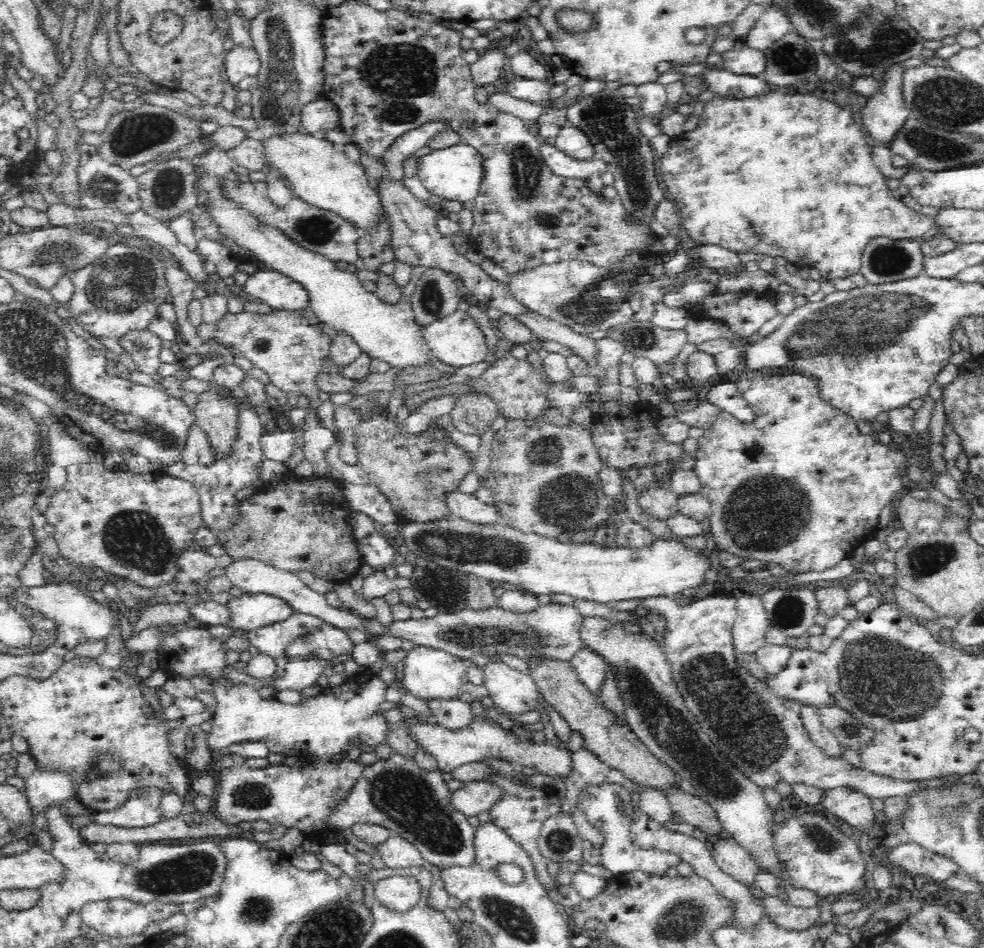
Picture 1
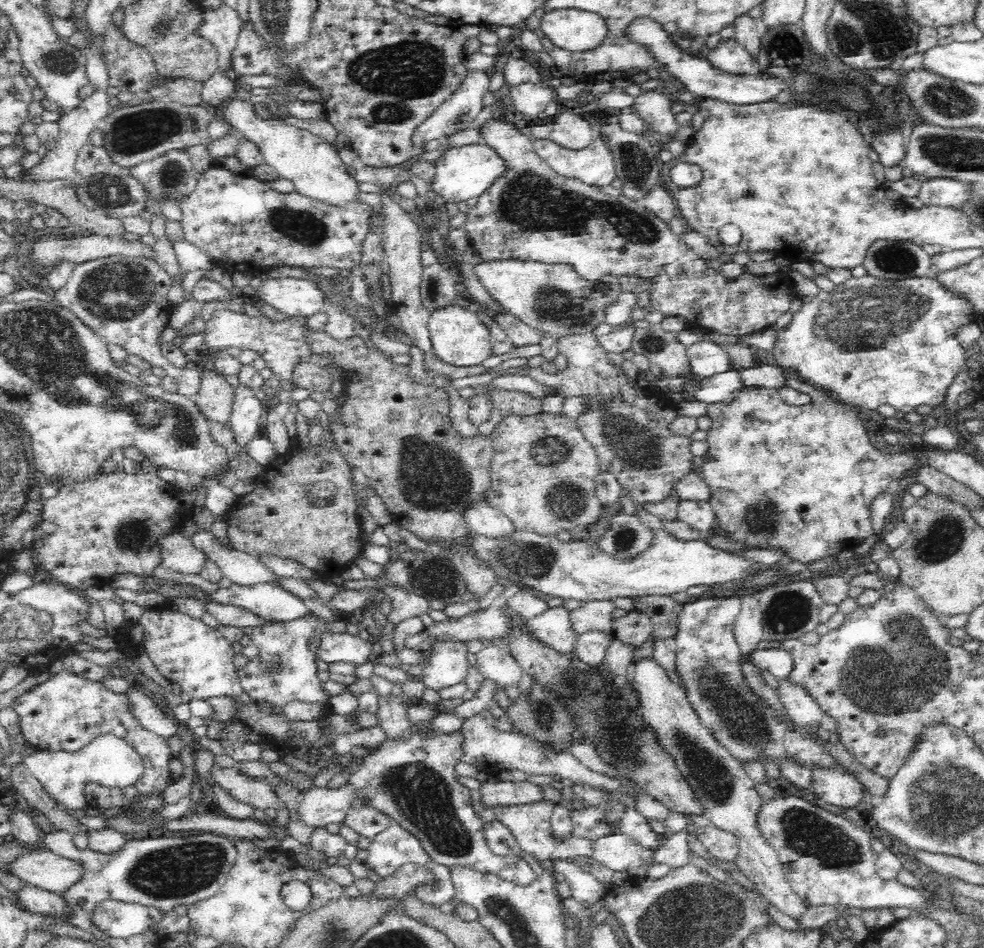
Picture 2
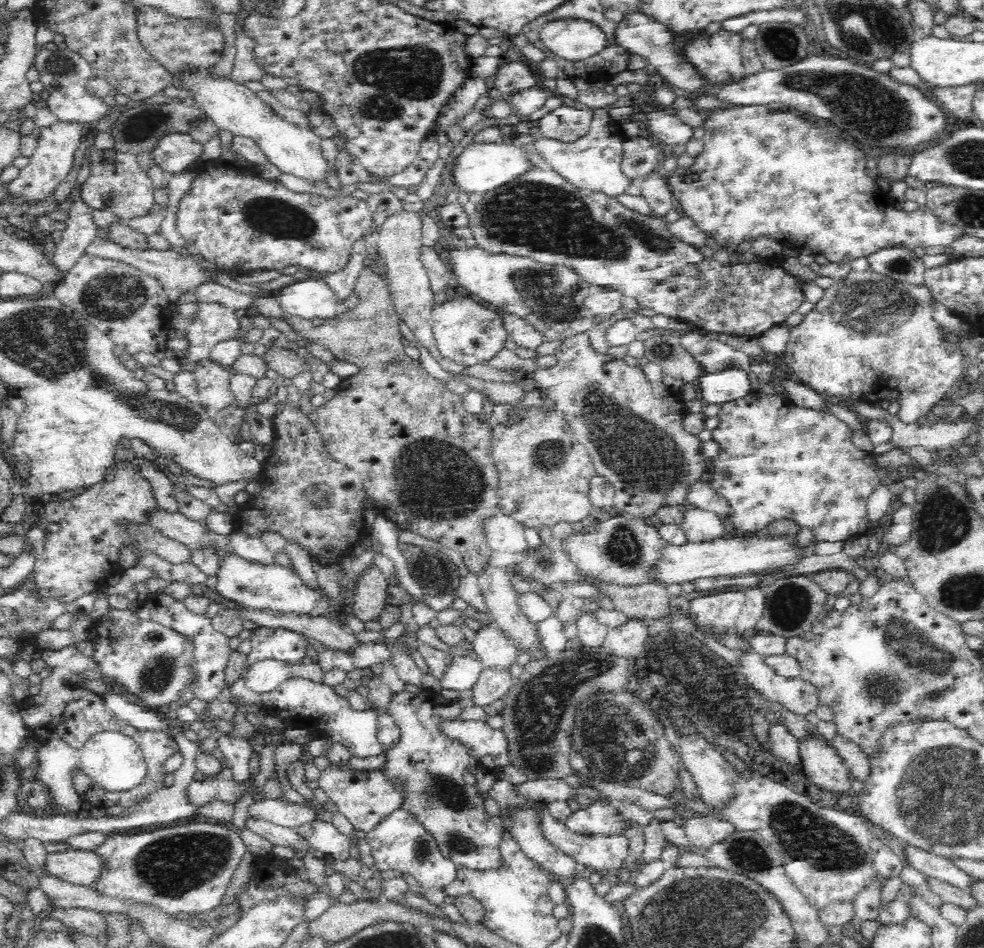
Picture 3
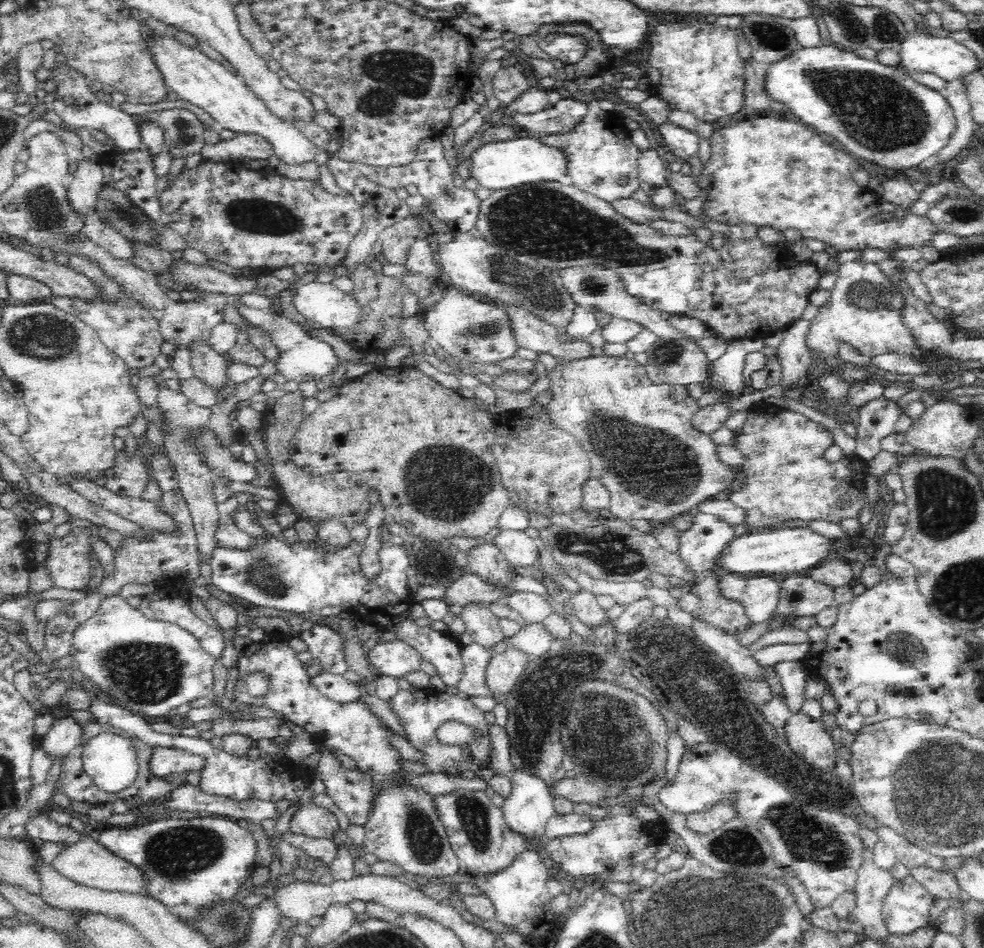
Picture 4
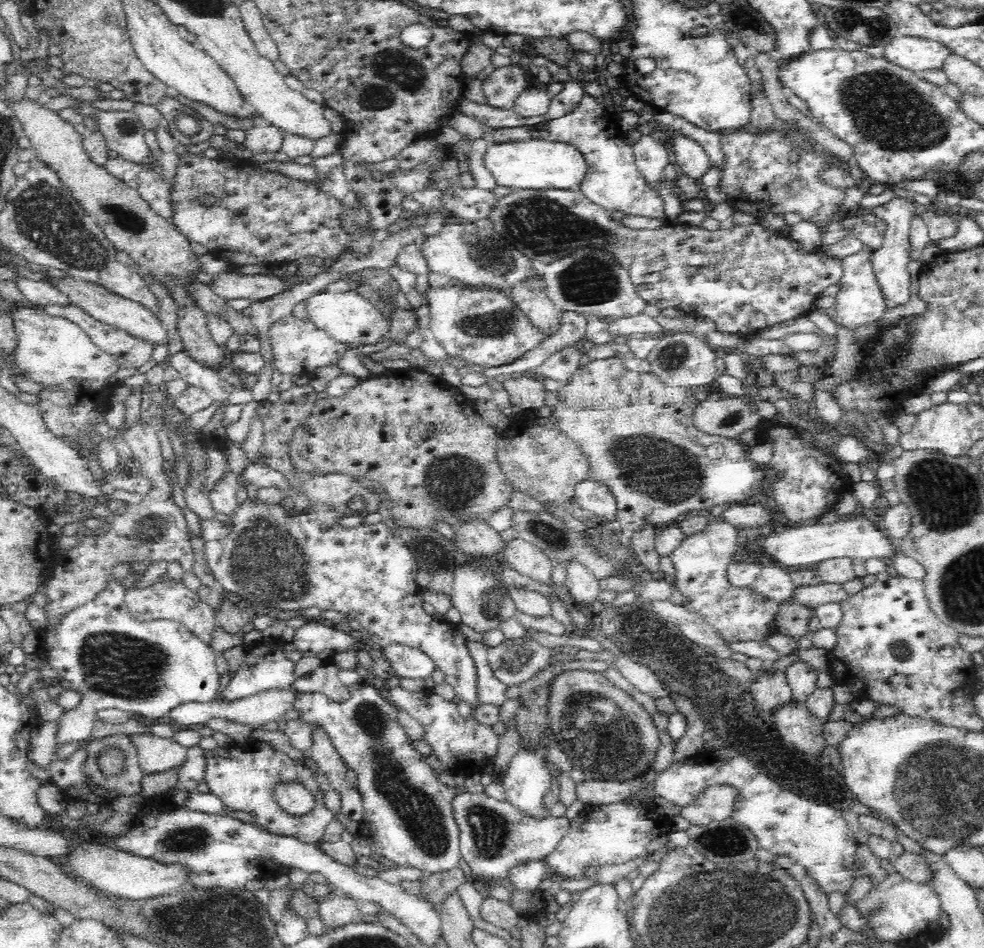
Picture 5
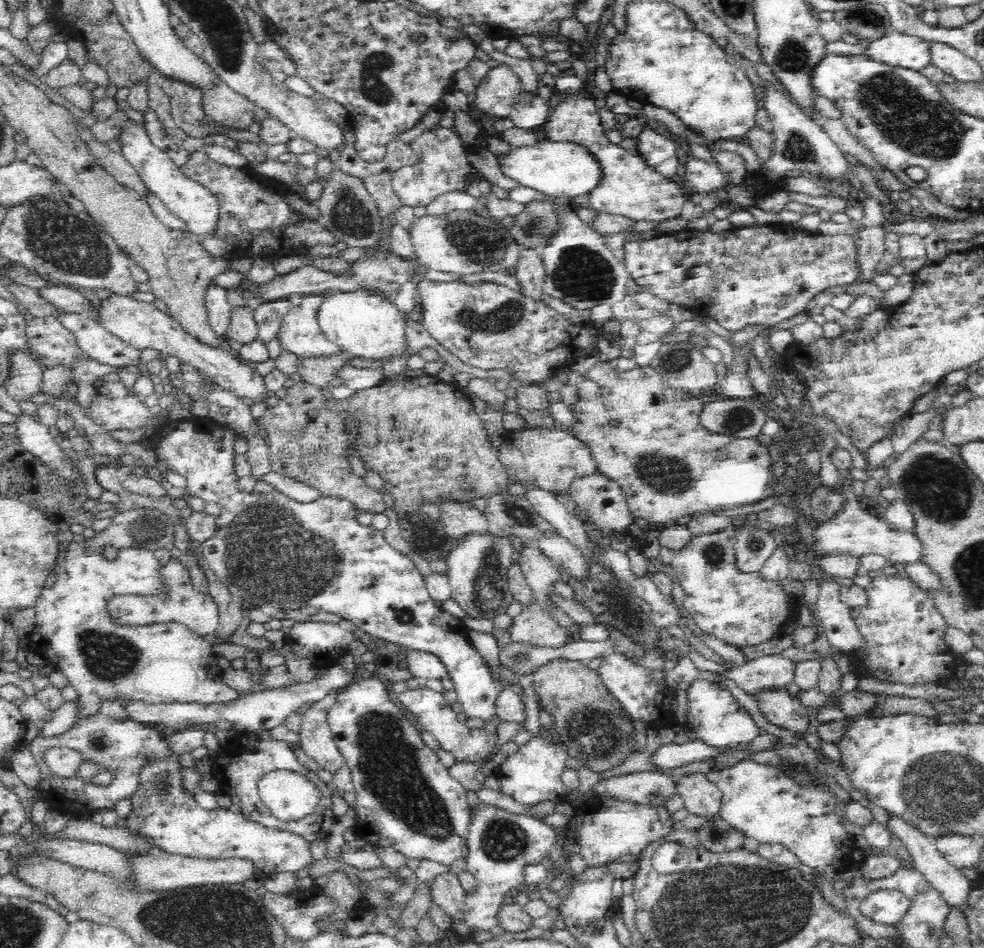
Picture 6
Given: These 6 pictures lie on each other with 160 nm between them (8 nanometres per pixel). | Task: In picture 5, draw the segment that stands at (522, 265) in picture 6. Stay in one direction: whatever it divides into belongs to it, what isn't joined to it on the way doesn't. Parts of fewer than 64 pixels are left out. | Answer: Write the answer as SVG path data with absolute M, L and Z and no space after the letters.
M536 271L533 275L518 281L509 293L516 305L532 319L534 326L542 330L555 330L564 310L548 298L543 275Z

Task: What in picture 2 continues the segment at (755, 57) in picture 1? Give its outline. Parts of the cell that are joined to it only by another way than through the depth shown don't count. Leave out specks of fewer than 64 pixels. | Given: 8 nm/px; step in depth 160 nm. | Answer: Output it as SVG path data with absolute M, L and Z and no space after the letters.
M734 36L722 39L716 48L706 54L706 60L724 74L750 74L756 71L756 60Z

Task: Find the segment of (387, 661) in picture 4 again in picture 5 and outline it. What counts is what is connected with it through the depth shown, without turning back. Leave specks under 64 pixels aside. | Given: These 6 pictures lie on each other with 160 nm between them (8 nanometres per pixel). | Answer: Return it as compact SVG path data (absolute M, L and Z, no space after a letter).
M385 644L386 657L392 664L392 671L399 678L428 678L434 674L436 665L430 656L421 651L396 645Z

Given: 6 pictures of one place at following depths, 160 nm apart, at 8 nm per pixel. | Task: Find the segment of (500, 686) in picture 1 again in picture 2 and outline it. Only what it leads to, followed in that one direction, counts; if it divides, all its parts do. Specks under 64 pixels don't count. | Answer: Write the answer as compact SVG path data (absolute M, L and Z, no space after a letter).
M492 643L478 650L476 667L485 679L496 681L503 689L518 684L524 673L511 652Z

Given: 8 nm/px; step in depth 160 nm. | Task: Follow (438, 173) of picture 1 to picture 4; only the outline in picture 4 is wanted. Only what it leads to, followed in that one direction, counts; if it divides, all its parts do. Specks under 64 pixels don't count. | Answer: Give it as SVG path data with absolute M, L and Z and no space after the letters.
M519 136L514 140L485 143L471 155L470 172L479 186L500 191L532 182L558 182L569 170L568 155L548 146L537 136Z

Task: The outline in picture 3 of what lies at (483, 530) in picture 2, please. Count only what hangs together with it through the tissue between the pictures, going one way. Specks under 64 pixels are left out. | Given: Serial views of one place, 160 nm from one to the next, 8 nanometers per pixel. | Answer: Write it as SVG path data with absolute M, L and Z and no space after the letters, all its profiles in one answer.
M504 514L498 515L486 522L486 540L496 552L518 552L518 555L524 555L529 550L525 529L516 519Z

